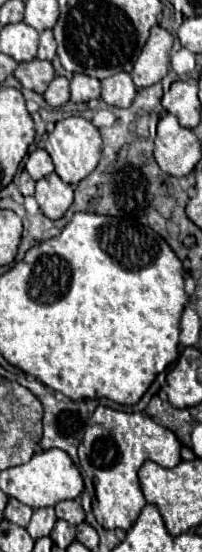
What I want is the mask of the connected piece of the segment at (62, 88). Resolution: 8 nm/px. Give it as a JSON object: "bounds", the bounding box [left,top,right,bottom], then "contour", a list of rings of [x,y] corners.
{"bounds":[44,76,70,108],"contour":[[[56,76],[50,86],[44,92],[44,100],[52,106],[58,108],[70,100],[70,82],[64,76]]]}

